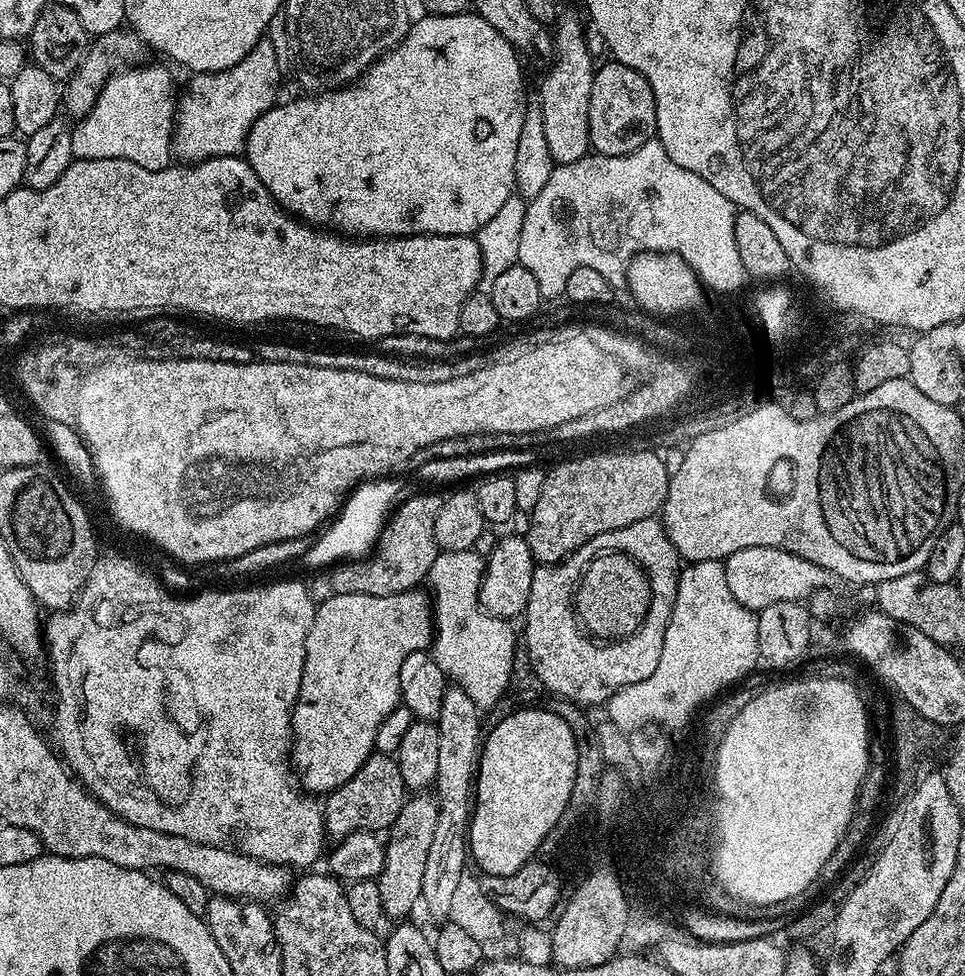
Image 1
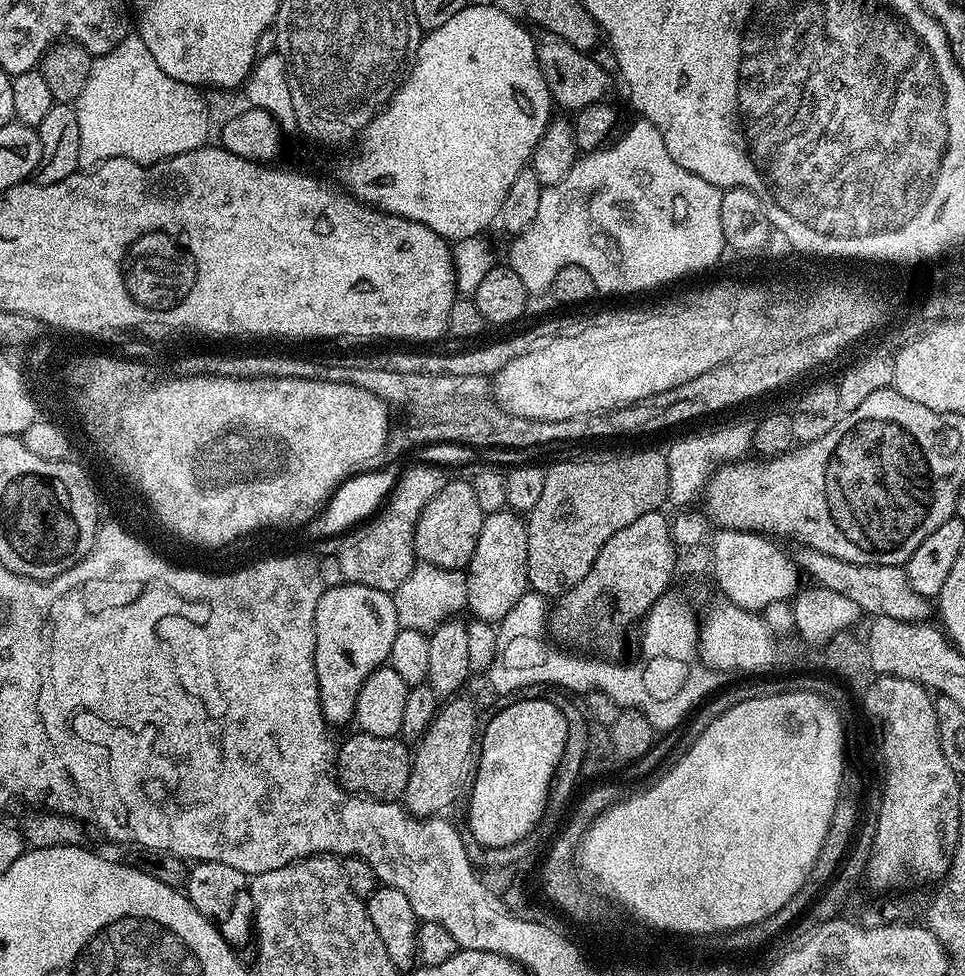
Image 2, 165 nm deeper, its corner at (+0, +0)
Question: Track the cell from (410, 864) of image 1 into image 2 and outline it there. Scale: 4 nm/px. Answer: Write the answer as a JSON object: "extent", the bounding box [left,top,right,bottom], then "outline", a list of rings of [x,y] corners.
{"extent":[402,694,478,818],"outline":[[[457,694],[445,699],[437,707],[436,717],[424,731],[424,737],[415,745],[410,782],[402,797],[404,807],[414,816],[427,818],[447,813],[447,808],[460,795],[465,795],[473,779],[474,765],[478,760],[476,704],[464,695]]]}

